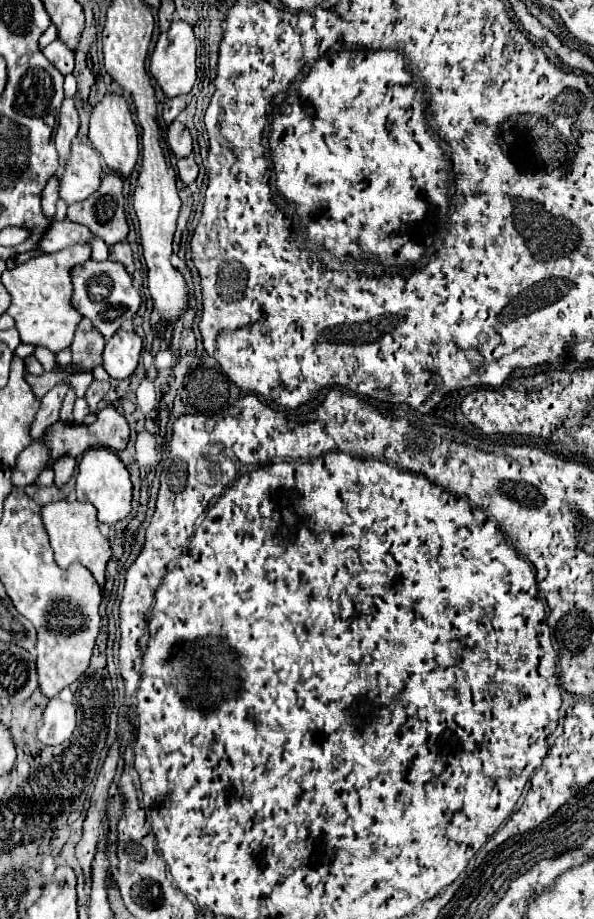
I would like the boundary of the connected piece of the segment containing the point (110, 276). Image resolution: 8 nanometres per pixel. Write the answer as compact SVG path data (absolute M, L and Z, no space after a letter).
M87 260L71 272L71 278L73 278L73 290L75 290L71 296L71 306L81 316L89 318L93 326L103 334L105 340L109 340L125 320L135 318L141 304L141 296L133 288L131 276L127 274L123 264L113 260L105 260L105 262Z

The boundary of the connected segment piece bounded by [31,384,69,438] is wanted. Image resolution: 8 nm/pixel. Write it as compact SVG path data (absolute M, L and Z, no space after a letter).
M59 384L53 390L49 390L43 400L41 400L41 408L31 424L31 438L39 438L47 426L55 424L59 420L59 410L61 410L61 402L67 394L69 386L67 384Z

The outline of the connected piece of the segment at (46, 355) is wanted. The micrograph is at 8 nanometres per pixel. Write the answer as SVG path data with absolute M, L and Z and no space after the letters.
M37 346L35 352L33 352L33 356L43 364L45 370L53 370L53 366L55 366L55 354L53 354L53 352L49 352L49 350L43 348L43 346Z

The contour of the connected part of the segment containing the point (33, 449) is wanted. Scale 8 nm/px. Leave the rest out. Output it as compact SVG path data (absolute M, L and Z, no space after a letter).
M35 440L33 444L29 444L17 458L17 464L13 468L13 484L15 488L25 488L29 484L33 484L41 470L45 468L45 464L49 462L49 448L43 444L43 440Z

